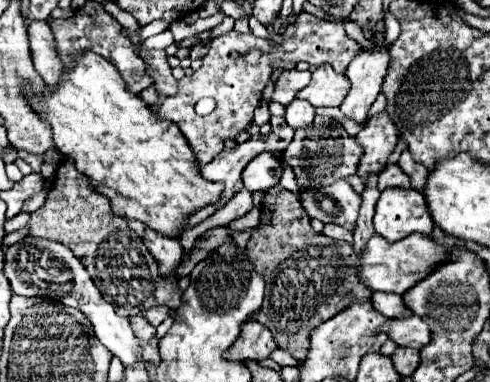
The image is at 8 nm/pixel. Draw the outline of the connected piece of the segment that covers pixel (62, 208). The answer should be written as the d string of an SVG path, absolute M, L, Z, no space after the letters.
M66 158L54 174L52 180L52 188L48 190L48 198L46 204L42 208L38 208L32 218L30 218L30 236L40 236L40 238L52 238L52 240L60 240L66 246L72 248L72 252L80 258L80 262L84 262L84 268L92 274L92 282L96 284L96 288L100 290L100 294L104 296L104 300L108 304L114 306L114 310L120 316L134 316L138 312L144 312L152 306L168 306L172 310L178 310L180 300L182 300L182 290L178 284L174 284L174 278L160 278L158 276L158 266L156 260L152 258L152 254L146 250L142 238L128 228L128 222L124 218L112 216L110 210L110 202L106 196L98 194L88 178L84 178L76 168L74 162L70 158Z

